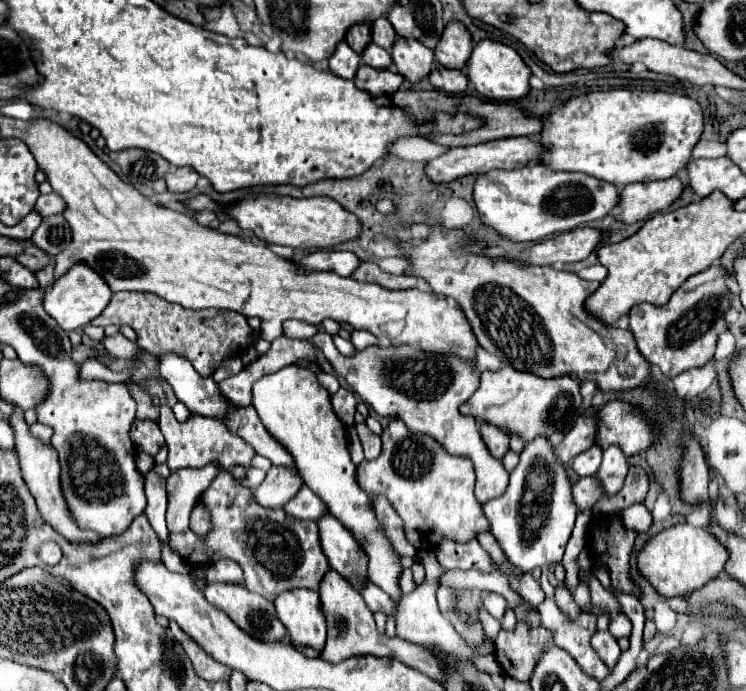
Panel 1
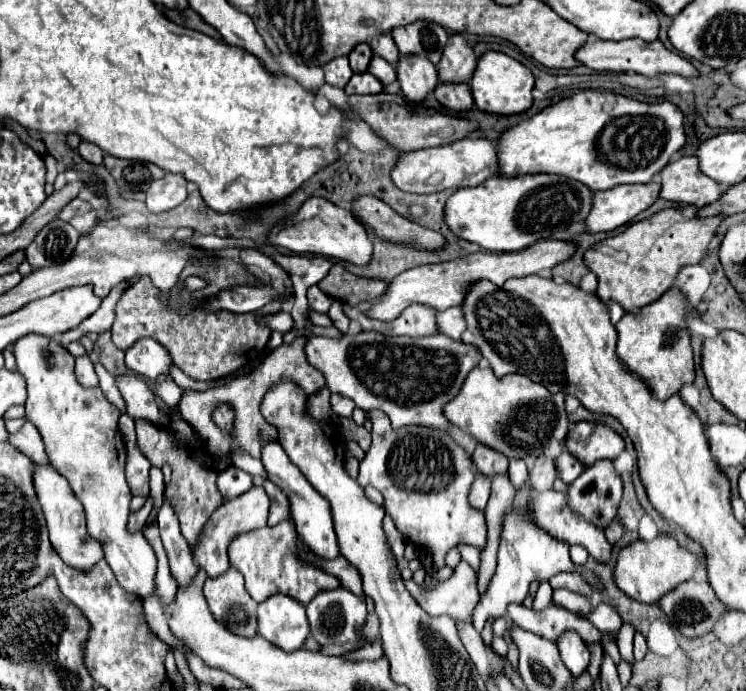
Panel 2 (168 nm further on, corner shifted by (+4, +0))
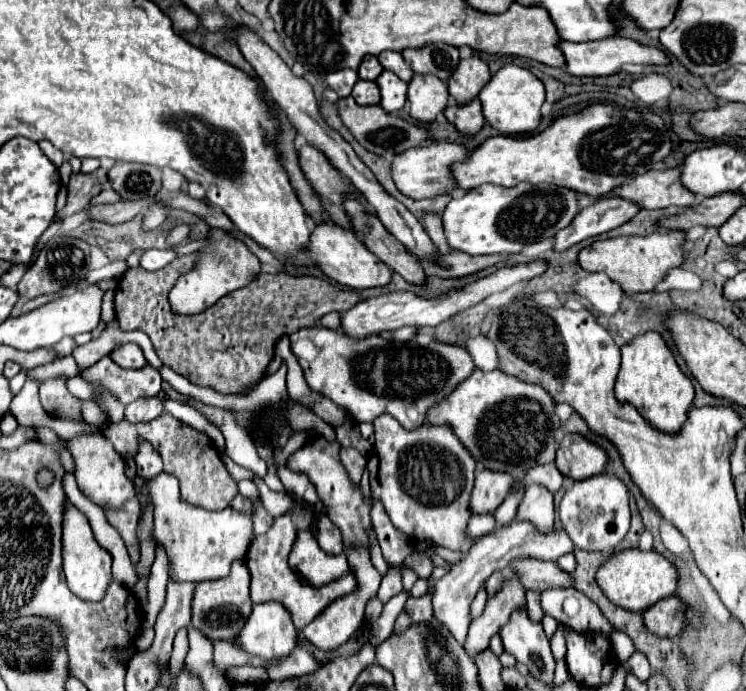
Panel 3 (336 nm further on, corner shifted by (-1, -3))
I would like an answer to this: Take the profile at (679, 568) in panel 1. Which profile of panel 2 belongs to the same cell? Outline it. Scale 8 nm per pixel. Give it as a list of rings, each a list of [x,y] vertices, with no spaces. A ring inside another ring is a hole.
[[[657,535],[653,541],[633,541],[621,549],[615,567],[615,581],[629,597],[641,603],[657,603],[667,591],[673,591],[679,583],[693,579],[697,565],[705,563],[705,555],[693,553],[679,545],[675,537]]]

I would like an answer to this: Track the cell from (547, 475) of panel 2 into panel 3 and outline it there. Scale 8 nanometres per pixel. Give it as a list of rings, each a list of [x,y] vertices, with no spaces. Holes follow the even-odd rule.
[[[528,486],[524,498],[520,500],[516,520],[530,522],[538,534],[548,534],[554,524],[552,492],[548,492],[544,486]]]

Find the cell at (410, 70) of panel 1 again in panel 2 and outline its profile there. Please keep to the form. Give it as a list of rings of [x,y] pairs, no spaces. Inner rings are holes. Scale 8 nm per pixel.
[[[401,55],[395,67],[401,91],[411,101],[421,101],[431,89],[435,89],[439,81],[435,65],[421,55]]]

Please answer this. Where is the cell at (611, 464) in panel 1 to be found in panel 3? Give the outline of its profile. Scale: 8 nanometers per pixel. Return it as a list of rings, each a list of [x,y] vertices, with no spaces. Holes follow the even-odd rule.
[[[598,474],[586,480],[578,480],[570,490],[566,490],[558,508],[558,516],[564,532],[570,536],[576,548],[586,552],[612,550],[630,528],[628,490],[624,482],[612,474]]]

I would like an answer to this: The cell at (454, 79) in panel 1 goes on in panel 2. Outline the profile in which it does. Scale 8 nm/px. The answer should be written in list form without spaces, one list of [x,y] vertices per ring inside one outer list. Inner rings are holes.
[[[439,83],[433,93],[441,105],[453,111],[465,111],[473,105],[471,89],[467,83]]]

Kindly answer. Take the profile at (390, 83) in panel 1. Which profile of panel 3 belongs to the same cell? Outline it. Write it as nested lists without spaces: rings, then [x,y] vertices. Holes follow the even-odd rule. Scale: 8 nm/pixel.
[[[358,80],[354,90],[352,90],[352,98],[360,104],[360,106],[372,106],[380,102],[380,88],[376,82],[366,82],[366,80]]]

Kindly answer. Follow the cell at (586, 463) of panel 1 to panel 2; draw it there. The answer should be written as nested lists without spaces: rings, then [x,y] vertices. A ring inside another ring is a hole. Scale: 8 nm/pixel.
[[[563,451],[555,459],[555,463],[557,463],[557,471],[565,483],[573,483],[583,473],[583,463],[579,463],[579,459],[575,459],[569,451]]]

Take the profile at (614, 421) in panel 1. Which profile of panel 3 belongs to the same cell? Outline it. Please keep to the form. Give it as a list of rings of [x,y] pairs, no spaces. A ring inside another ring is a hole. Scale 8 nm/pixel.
[[[566,434],[558,444],[554,464],[564,476],[572,480],[584,480],[602,474],[606,462],[608,456],[600,446],[588,442],[580,434]]]

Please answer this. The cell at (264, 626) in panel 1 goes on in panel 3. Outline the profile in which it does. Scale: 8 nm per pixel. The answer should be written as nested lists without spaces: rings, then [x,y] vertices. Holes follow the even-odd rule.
[[[244,560],[232,562],[230,574],[220,580],[198,582],[192,596],[192,626],[200,630],[212,642],[216,640],[234,640],[234,636],[244,628],[252,610],[250,602],[250,574],[244,566]]]

